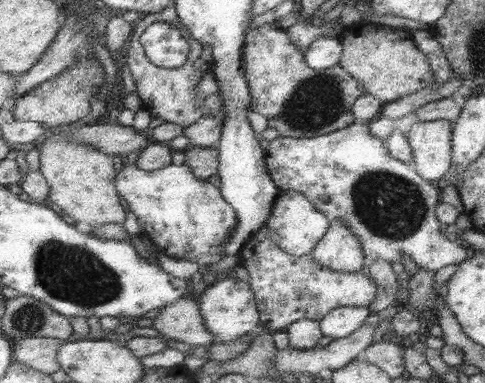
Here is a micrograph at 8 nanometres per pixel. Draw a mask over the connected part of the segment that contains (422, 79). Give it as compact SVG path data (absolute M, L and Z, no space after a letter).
M362 21L360 24L345 26L341 41L344 49L340 65L363 82L368 93L385 104L398 101L404 95L413 94L435 83L431 62L410 32Z

